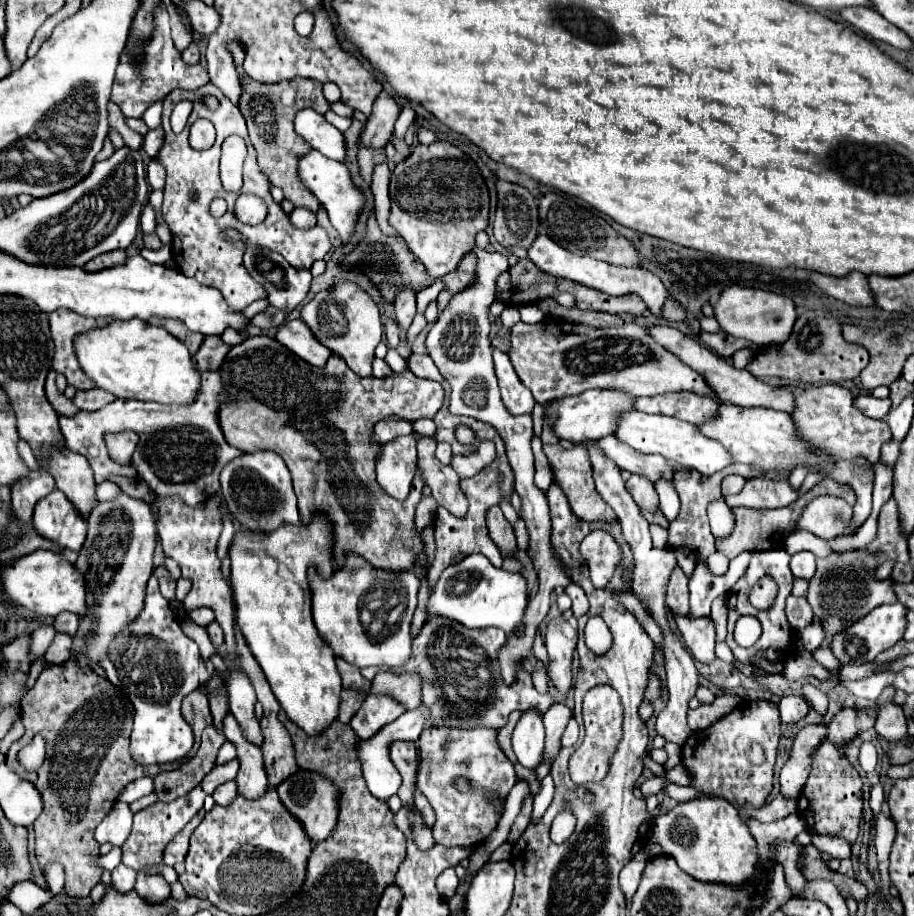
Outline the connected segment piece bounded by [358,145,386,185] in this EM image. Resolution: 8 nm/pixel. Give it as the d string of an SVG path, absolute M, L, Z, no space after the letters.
M360 145L358 149L358 167L360 167L360 175L364 179L366 185L372 183L372 171L374 171L374 165L378 163L384 163L386 155L384 153L372 153L370 149Z

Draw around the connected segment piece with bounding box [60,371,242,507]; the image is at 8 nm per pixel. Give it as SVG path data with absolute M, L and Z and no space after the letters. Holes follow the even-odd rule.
M204 373L200 389L192 405L162 405L154 401L132 401L116 399L114 403L98 411L78 411L74 417L60 417L60 429L64 437L64 449L84 455L94 471L96 483L106 481L110 475L138 477L134 465L118 465L108 455L106 435L134 431L142 443L142 479L158 497L180 497L188 507L196 507L202 501L208 501L220 489L220 471L234 457L240 457L242 451L228 445L220 425L218 425L218 405L228 401L226 391L220 385L220 373ZM150 445L158 445L152 451Z

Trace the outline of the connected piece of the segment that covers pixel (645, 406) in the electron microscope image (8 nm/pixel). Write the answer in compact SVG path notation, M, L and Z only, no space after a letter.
M680 391L680 393L664 393L654 397L636 397L634 409L644 413L660 413L698 425L716 413L718 403L712 395Z

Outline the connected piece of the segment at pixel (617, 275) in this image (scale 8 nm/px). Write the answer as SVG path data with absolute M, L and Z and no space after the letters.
M538 235L534 239L534 243L530 245L528 249L528 257L532 259L532 263L544 271L544 273L550 273L554 277L562 277L562 279L570 279L574 283L580 283L580 285L586 285L586 287L592 287L592 289L598 289L602 293L608 293L608 295L614 295L614 297L620 297L620 295L636 294L642 297L648 305L648 309L660 317L660 307L664 305L666 301L666 287L664 283L660 281L660 277L656 277L652 271L643 269L642 267L614 267L614 265L608 265L604 261L598 261L598 259L592 259L592 257L580 257L580 255L574 255L566 249L562 249L560 245L556 245L550 237L546 235Z

